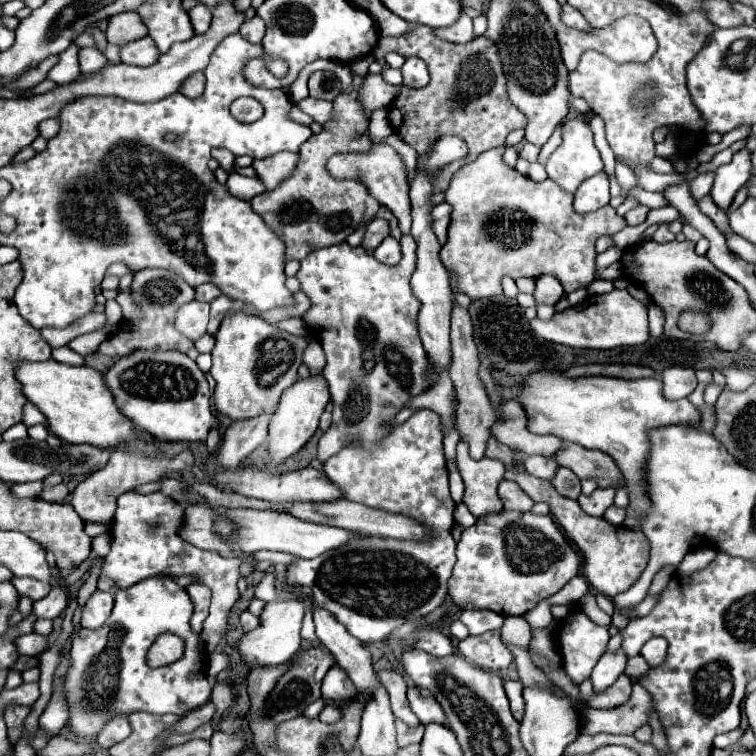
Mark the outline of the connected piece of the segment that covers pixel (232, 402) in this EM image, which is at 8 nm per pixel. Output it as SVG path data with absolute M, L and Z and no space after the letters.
M241 310L227 314L215 334L215 348L211 350L211 376L215 378L213 402L217 412L231 420L249 420L263 414L273 416L281 392L297 380L305 346L305 338L283 332L259 316L249 316Z

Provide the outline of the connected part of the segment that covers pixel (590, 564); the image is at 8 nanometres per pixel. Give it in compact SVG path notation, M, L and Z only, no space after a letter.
M505 472L505 478L517 482L535 502L547 502L551 506L551 514L557 518L557 523L565 530L568 538L571 538L579 550L585 556L583 574L591 582L591 586L599 594L619 594L629 590L631 584L641 576L649 562L649 542L643 532L627 530L623 526L613 526L605 518L595 518L589 514L583 514L577 500L563 498L551 482L539 480L527 472Z

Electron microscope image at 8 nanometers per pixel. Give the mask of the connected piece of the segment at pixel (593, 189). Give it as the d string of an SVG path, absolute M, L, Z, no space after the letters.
M599 172L581 182L575 192L573 208L577 212L593 212L609 204L609 180L605 172Z

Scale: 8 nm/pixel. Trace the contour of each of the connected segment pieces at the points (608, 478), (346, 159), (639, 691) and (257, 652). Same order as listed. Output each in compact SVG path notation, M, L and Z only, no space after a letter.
M565 444L555 454L559 466L565 466L577 474L577 478L597 478L601 488L619 486L621 472L611 456L601 450L587 450L579 444Z
M375 144L371 152L367 154L335 154L329 164L327 164L329 172L335 178L359 178L367 190L379 200L379 204L387 206L395 218L399 220L399 228L401 232L409 232L411 230L411 204L409 204L409 184L407 184L407 168L401 160L401 156L387 144Z
M633 684L633 692L629 700L621 706L609 710L587 708L583 712L583 734L633 734L641 724L647 722L647 714L651 712L651 696L639 684Z
M289 598L289 600L273 600L267 602L261 612L261 624L241 638L239 652L243 654L245 662L249 666L261 664L261 666L275 666L287 662L297 650L301 642L301 620L305 614L305 600L301 598Z

